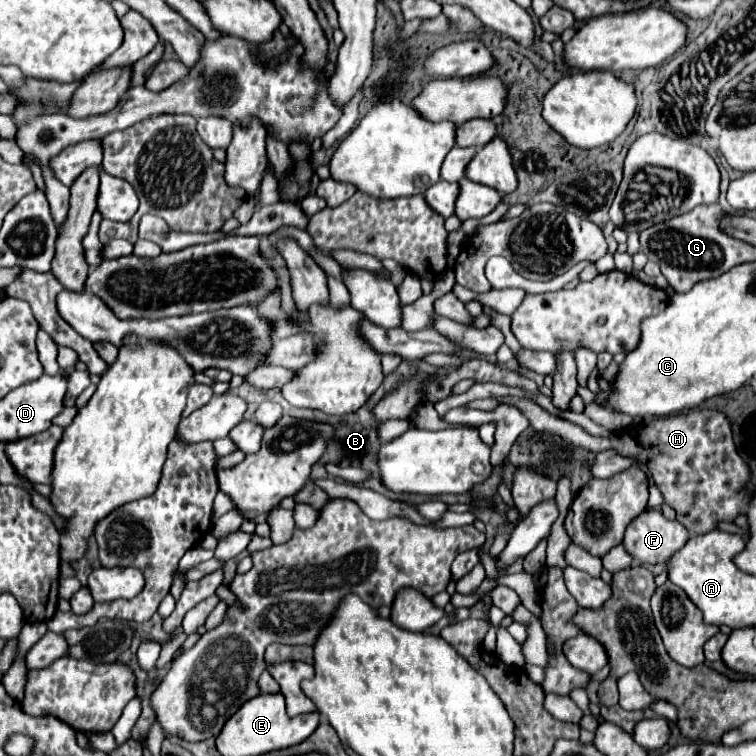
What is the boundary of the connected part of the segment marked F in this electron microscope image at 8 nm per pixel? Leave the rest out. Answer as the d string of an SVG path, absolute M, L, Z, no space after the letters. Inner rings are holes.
M644 510L626 530L624 546L638 564L668 564L670 558L690 540L690 532L678 520L666 520L658 510Z

